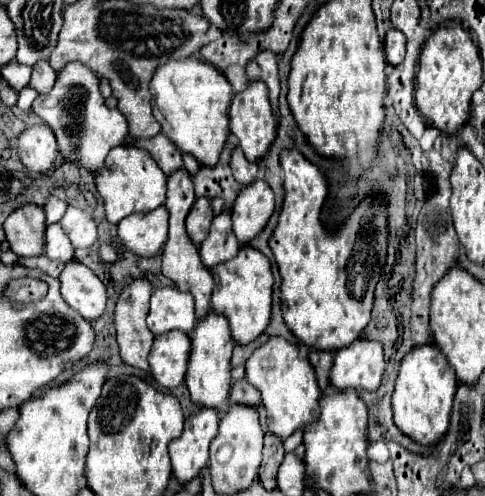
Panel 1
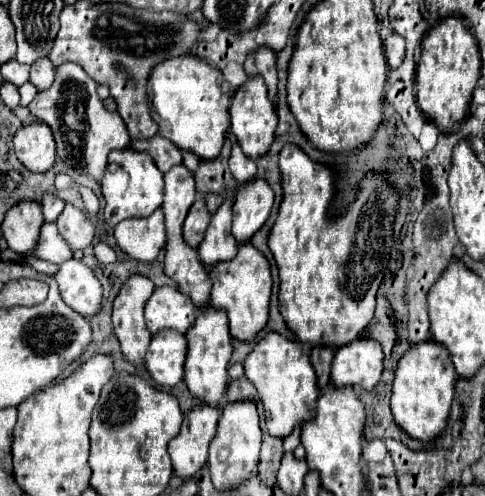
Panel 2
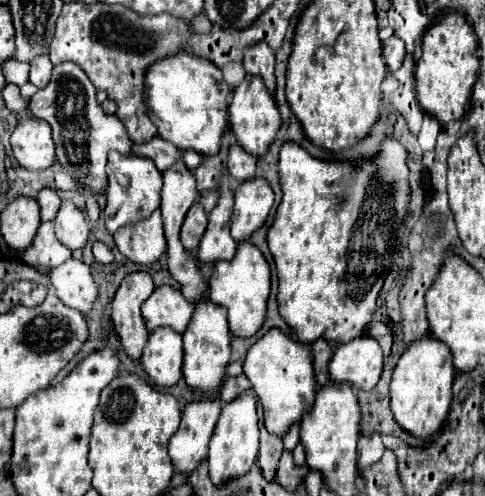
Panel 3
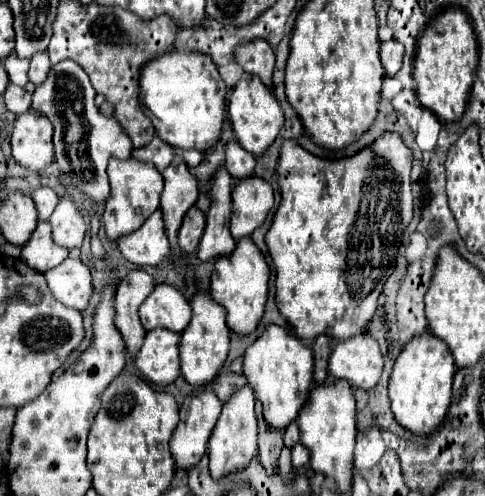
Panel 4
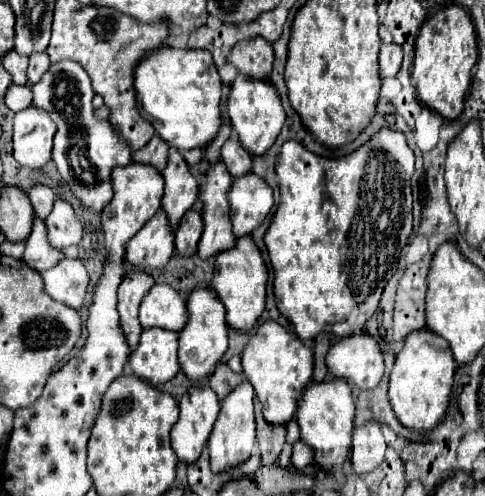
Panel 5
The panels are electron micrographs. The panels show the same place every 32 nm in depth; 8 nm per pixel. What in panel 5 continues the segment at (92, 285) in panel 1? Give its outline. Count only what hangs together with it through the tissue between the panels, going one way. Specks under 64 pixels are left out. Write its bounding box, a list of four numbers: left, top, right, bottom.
[40,258,90,308]

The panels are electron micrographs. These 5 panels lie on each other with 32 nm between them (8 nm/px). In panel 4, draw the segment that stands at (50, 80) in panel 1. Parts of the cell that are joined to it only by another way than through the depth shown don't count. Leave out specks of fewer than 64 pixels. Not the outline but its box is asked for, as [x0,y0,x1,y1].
[28,52,52,84]

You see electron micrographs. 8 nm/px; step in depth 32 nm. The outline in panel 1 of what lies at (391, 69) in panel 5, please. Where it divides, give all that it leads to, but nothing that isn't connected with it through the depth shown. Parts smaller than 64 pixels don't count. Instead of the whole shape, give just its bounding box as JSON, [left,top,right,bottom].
[384,30,406,66]

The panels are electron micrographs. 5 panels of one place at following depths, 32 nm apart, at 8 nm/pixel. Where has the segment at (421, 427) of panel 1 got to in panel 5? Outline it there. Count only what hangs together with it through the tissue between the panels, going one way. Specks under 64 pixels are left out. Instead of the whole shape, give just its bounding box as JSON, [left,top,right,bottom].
[388,328,458,432]

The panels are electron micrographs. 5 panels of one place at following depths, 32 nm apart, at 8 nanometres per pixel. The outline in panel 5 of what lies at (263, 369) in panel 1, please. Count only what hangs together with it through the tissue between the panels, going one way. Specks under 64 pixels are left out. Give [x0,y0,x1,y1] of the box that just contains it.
[242,320,312,424]

